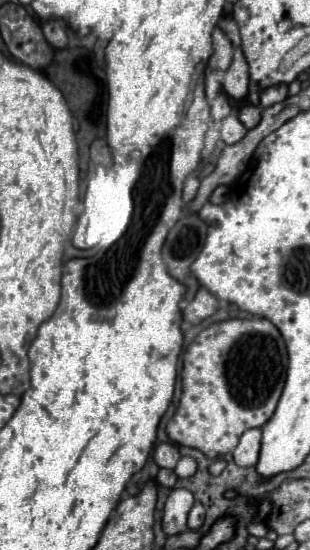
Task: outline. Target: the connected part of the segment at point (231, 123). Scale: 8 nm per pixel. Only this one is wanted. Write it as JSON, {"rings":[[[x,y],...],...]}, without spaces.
{"rings":[[[230,114],[222,120],[222,128],[220,128],[222,140],[226,144],[236,144],[238,140],[242,140],[246,136],[246,128],[242,126],[242,122],[236,118],[236,114]]]}

